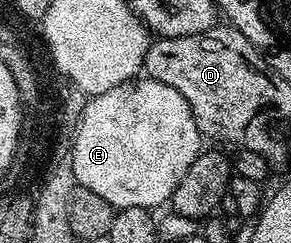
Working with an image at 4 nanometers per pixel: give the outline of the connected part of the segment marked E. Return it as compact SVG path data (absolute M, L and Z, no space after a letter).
M141 76L86 101L74 136L73 167L78 186L97 192L117 210L153 210L172 199L179 180L187 176L187 168L195 164L202 149L203 135L187 100L183 100L183 96L175 88L167 88L167 84Z

